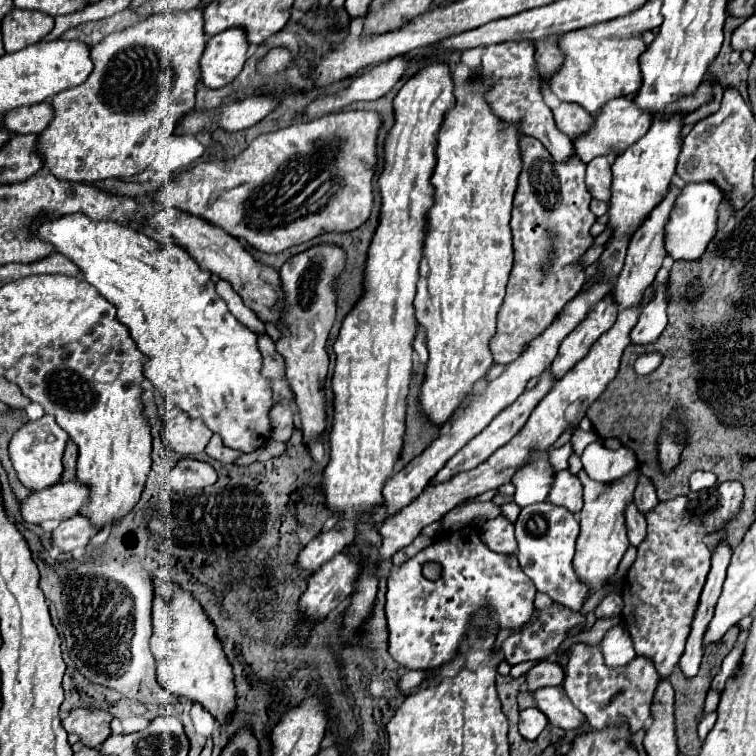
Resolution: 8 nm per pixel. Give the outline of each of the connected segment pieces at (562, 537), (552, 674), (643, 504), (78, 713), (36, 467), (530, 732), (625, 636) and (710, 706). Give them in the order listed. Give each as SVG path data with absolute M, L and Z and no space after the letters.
M537 502L525 506L515 522L515 536L519 544L517 558L523 572L535 582L539 592L549 594L555 602L571 610L579 610L589 594L589 590L581 586L581 582L577 580L571 566L577 534L579 534L579 522L575 520L575 516L563 506L553 506L551 502Z
M543 660L527 672L527 684L529 684L529 690L533 692L543 686L559 686L563 682L563 676L565 672L559 662Z
M639 474L639 480L637 480L637 488L635 488L635 504L641 512L647 512L651 510L655 504L657 504L657 494L655 494L655 486L653 486L653 480L647 478L645 474Z
M75 708L63 720L63 728L69 734L69 744L83 742L89 748L97 748L111 734L111 730L109 730L111 720L113 720L113 716L109 712Z
M43 416L35 422L27 422L23 428L19 428L9 444L9 458L13 462L15 472L19 474L19 480L29 490L37 492L43 488L49 488L59 482L59 462L63 458L65 446L69 442L69 434L59 428L53 416Z
M525 708L521 710L521 716L519 716L519 732L527 740L533 740L545 730L547 722L549 722L547 716L539 708Z
M623 624L613 626L601 640L601 652L605 658L605 664L609 668L625 668L633 658L635 658L635 650L633 650L633 642L629 638L629 632L625 630Z
M709 690L704 704L704 709L699 722L704 718L705 715L717 710L720 701L720 694L715 690Z

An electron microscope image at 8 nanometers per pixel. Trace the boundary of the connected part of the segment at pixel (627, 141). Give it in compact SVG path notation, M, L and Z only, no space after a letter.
M627 98L609 100L601 108L601 114L595 114L593 126L585 134L579 134L573 138L573 148L583 162L591 162L593 158L605 156L605 154L619 154L621 150L627 150L629 146L633 146L633 142L637 142L637 138L641 138L645 130L649 130L649 126L651 126L651 116L639 110L631 100Z

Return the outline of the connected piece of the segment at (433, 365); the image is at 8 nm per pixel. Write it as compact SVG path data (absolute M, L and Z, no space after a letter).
M479 76L471 78L467 84L455 88L457 106L445 114L439 146L437 146L437 166L433 172L435 204L427 214L429 224L429 244L423 246L421 260L421 280L415 296L417 320L427 330L429 362L425 368L425 382L421 384L419 402L429 420L435 424L445 424L461 400L473 390L473 384L485 378L493 356L489 350L489 340L495 334L497 310L505 296L507 278L513 266L513 246L511 246L511 204L517 188L517 176L521 172L519 158L519 128L505 124L497 118L487 102L483 100L483 90Z

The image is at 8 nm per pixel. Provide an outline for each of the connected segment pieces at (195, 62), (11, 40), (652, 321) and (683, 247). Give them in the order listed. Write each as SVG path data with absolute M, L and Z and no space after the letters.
M191 10L191 12L179 12L179 14L153 14L147 20L139 22L131 28L125 28L121 32L115 32L115 34L107 36L103 42L99 42L97 46L91 48L91 58L95 62L93 74L81 86L73 86L69 90L63 90L61 94L57 94L51 100L51 104L55 108L55 118L47 126L47 130L41 132L41 136L39 136L39 152L41 152L43 164L45 164L45 168L51 170L53 176L57 176L59 180L71 180L71 182L95 182L95 180L105 180L105 178L113 178L113 176L129 178L129 176L139 174L141 170L145 170L155 160L155 156L157 156L157 138L171 136L177 120L183 114L191 112L193 106L195 106L195 84L197 84L197 78L199 78L199 58L201 58L203 48L205 48L205 32L203 32L201 14L203 14L203 10Z
M15 8L3 18L1 32L7 52L17 52L25 46L31 46L43 40L55 26L55 20L49 14L37 10L19 10Z
M663 264L655 278L655 296L643 308L639 322L633 328L633 344L651 344L655 342L667 326L667 282L669 282L669 264Z
M697 182L683 188L665 226L665 250L673 260L697 260L705 252L705 246L717 230L717 206L721 198L721 188L715 182Z

